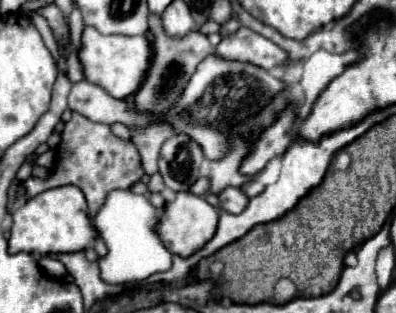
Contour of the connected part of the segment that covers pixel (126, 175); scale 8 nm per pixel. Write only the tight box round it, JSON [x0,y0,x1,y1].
[20,112,144,216]

